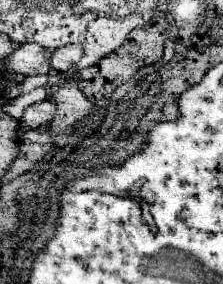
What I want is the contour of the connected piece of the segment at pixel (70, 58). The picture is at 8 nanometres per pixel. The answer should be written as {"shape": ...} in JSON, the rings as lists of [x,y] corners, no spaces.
{"shape":[[[80,43],[64,45],[64,47],[54,51],[54,55],[52,55],[52,69],[60,71],[60,73],[66,73],[74,65],[78,65],[80,57],[82,57],[82,45]]]}

